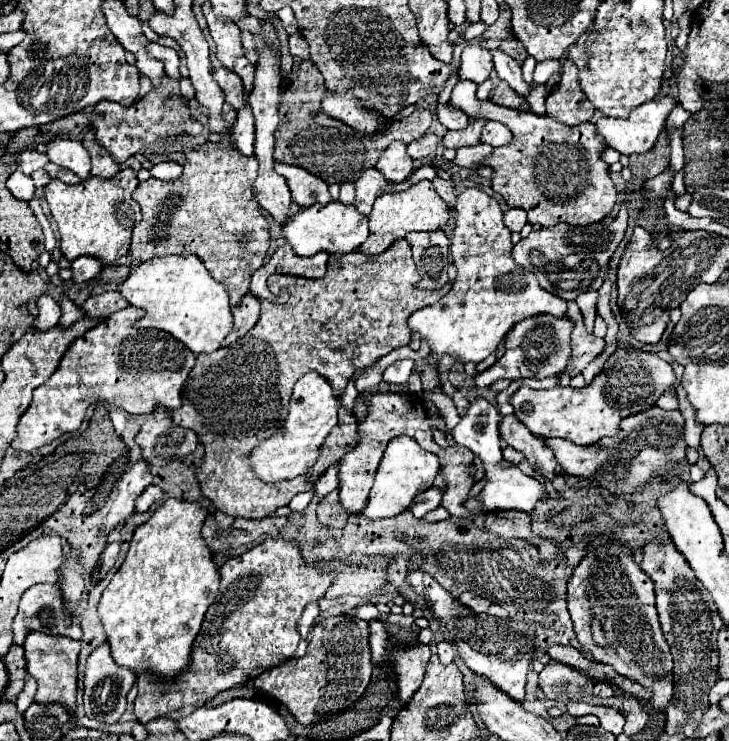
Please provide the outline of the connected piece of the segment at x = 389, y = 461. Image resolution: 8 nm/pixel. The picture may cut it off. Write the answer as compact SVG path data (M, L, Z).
M394 437L386 451L384 457L378 465L376 477L374 477L374 487L370 491L370 497L366 501L366 507L358 513L358 517L366 519L382 519L382 517L394 517L402 513L404 509L410 507L412 499L432 487L432 481L438 473L438 457L430 451L424 451L412 437Z

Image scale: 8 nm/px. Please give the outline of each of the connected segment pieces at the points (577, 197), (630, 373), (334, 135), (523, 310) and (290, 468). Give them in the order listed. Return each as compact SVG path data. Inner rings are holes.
M460 79L448 101L452 107L460 107L472 119L494 119L506 125L514 139L506 145L506 151L494 151L484 163L494 169L492 189L502 195L508 207L520 207L528 213L528 223L552 227L556 223L590 225L610 215L616 205L618 193L610 179L608 163L602 161L606 143L594 127L586 121L580 125L564 125L548 115L532 111L518 113L516 109L496 105L492 101L480 101L476 97L476 83ZM570 215L570 219L566 219Z
M618 347L592 385L582 389L554 387L546 391L536 391L522 385L510 397L510 405L514 407L514 415L536 437L562 437L576 445L590 445L606 435L614 435L622 417L656 405L658 397L674 381L676 377L672 365L662 361L658 355L630 347Z
M304 61L298 67L298 71L290 71L282 79L282 103L280 103L282 123L276 131L274 159L278 163L302 167L322 177L326 183L356 181L366 169L372 169L376 165L378 157L392 141L418 139L428 131L432 123L432 109L418 107L410 117L402 121L394 121L392 127L386 131L386 135L376 135L374 139L366 139L362 133L354 131L352 127L346 127L344 123L338 123L328 115L322 115L320 99L324 93L326 93L326 85L322 73L310 61Z
M474 187L464 189L456 197L454 213L456 221L450 253L458 267L456 281L450 293L436 305L414 311L408 317L408 327L412 333L418 333L420 341L428 343L430 355L436 361L448 355L460 363L478 363L496 351L514 323L540 313L564 317L566 301L544 291L534 273L514 263L510 255L512 233L506 229L502 221L504 213L494 197Z
M316 371L306 373L296 383L296 395L290 399L288 419L278 429L278 431L288 429L288 435L272 435L268 439L262 439L250 451L248 465L250 465L252 473L266 483L292 479L296 475L306 473L314 465L324 437L340 423L338 421L338 409L340 409L340 403L338 403L338 397L334 395L334 389L332 389L330 381L324 379Z

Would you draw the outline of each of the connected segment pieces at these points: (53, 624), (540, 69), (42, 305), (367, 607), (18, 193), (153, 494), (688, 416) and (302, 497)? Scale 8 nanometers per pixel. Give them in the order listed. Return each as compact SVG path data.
M32 585L20 599L20 609L18 609L18 615L14 617L14 623L12 623L12 631L14 631L14 643L16 645L22 645L28 631L42 631L42 633L48 633L48 635L66 635L66 637L72 637L72 639L80 639L82 637L82 629L78 623L72 623L68 625L64 621L64 615L62 615L62 595L58 595L58 585Z
M558 61L538 63L534 69L534 83L546 83L558 71Z
M44 295L40 301L38 301L38 317L36 317L36 323L34 327L36 329L50 329L58 323L60 319L60 307L58 303L50 297L50 295Z
M364 603L364 605L360 605L360 607L356 609L356 617L360 617L360 619L369 622L373 619L380 619L381 614L374 604Z
M14 171L8 181L6 181L6 187L10 189L10 193L16 197L16 199L22 199L22 201L32 201L34 199L34 181L32 177L26 177L22 175L22 171Z
M150 485L140 497L138 497L138 503L136 503L136 511L138 513L144 513L144 511L148 511L150 509L150 505L152 503L156 503L156 501L160 501L164 497L164 491L158 487L158 485Z
M676 387L678 393L678 401L680 401L680 413L684 417L684 439L690 447L698 447L700 445L700 433L704 427L698 427L696 423L696 415L694 415L694 407L690 407L690 401L686 399L686 393L682 391L682 387Z
M306 491L306 493L298 493L298 495L296 495L296 497L290 501L290 505L288 505L288 507L290 507L292 511L302 511L302 509L306 509L306 505L310 503L312 495L314 495L312 491Z

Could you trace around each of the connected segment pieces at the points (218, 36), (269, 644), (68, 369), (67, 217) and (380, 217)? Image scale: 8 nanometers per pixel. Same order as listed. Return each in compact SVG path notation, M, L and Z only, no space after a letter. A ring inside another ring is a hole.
M206 1L202 5L202 13L208 21L208 29L210 29L210 35L218 47L218 53L216 57L220 59L220 63L226 67L226 69L232 69L234 67L234 59L238 59L238 55L244 55L244 49L240 45L240 29L238 25L234 25L234 21L230 19L220 19L210 3Z
M280 537L266 539L260 545L246 551L244 555L228 559L220 567L220 593L214 605L208 607L202 629L194 641L190 673L184 675L180 681L172 683L171 681L163 683L162 679L154 677L148 671L141 673L136 680L138 693L133 703L137 720L146 725L153 719L172 713L176 705L202 705L212 697L216 697L220 691L234 687L240 681L256 679L260 673L288 661L298 649L298 641L300 641L298 621L304 607L312 601L322 599L330 581L332 581L330 571L320 571L306 565L296 541L288 541Z
M126 307L104 319L82 337L74 339L50 379L34 391L30 407L18 421L18 435L12 447L34 451L64 433L76 431L92 403L110 403L132 415L152 413L156 407L180 407L180 387L194 367L196 355L160 329L138 329L134 323L142 309Z
M126 167L110 179L90 177L78 185L66 185L60 179L52 179L44 187L44 199L48 201L52 219L58 225L60 251L66 259L74 261L82 255L94 255L104 263L116 263L116 259L128 253L132 229L142 219L140 207L132 199L138 183L136 171Z
M418 181L416 185L412 185L406 191L380 195L376 199L368 219L370 219L370 237L366 239L366 243L360 245L358 251L366 253L366 255L378 255L378 253L386 251L386 247L390 247L396 239L404 237L410 231L436 231L436 229L442 229L448 223L450 213L448 213L446 203L434 191L432 183L430 181Z

